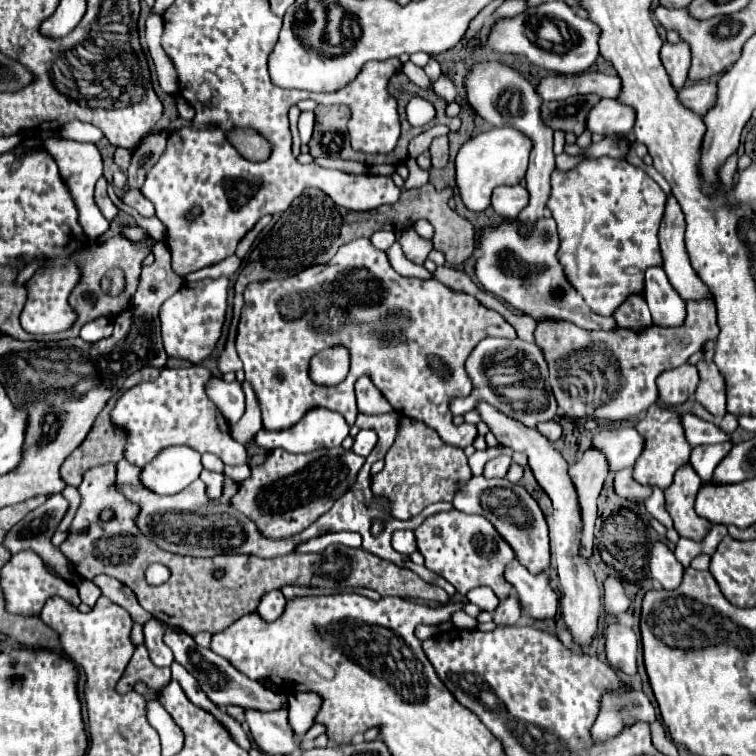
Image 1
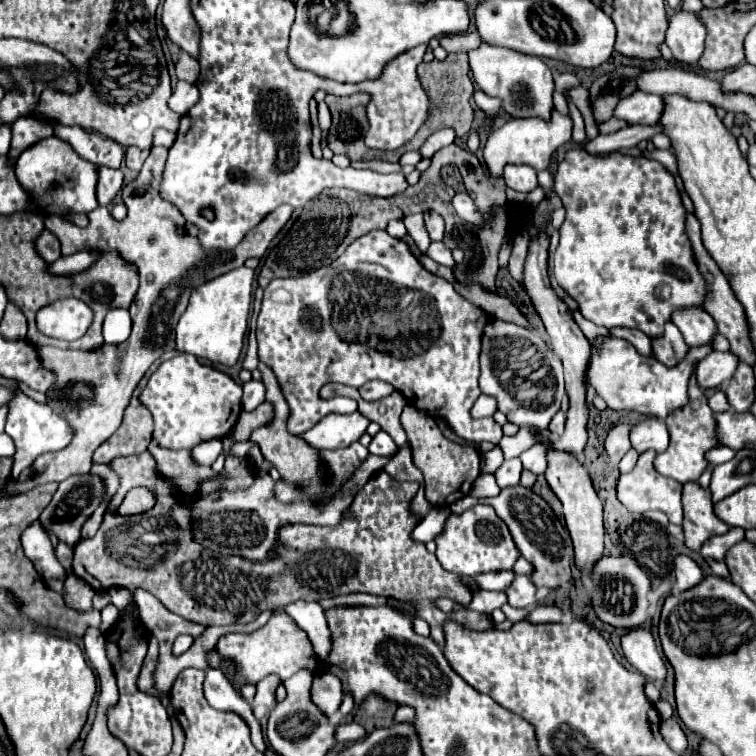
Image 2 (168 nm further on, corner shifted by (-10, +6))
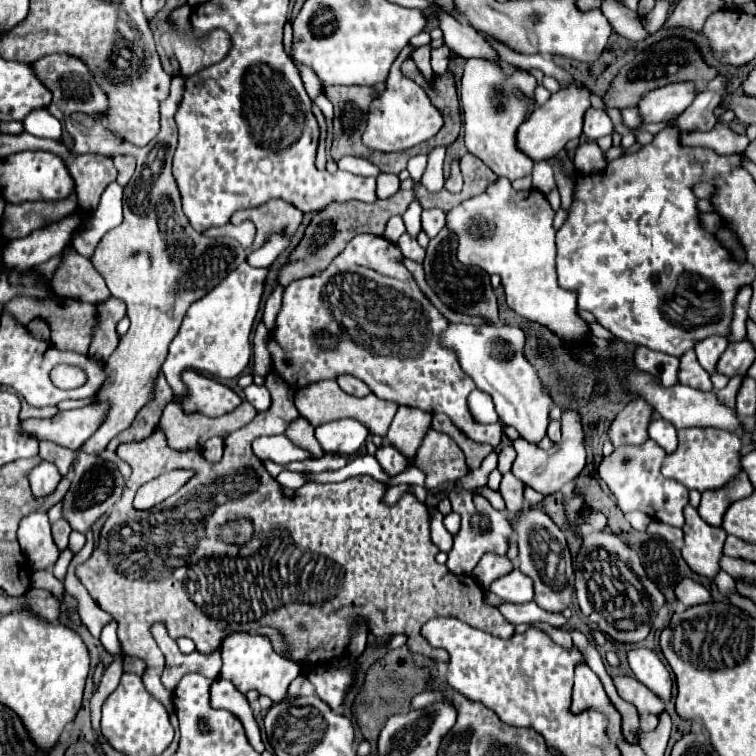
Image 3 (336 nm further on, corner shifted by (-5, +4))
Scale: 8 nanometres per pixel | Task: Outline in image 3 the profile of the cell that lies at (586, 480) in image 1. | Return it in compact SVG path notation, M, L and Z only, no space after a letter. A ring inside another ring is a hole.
M633 399L613 421L609 429L609 439L615 447L619 445L641 445L649 439L647 427L653 415L653 407L643 399Z

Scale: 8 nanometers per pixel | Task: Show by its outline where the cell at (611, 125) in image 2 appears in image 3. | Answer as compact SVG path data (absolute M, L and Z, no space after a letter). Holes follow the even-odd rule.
M637 107L623 109L621 113L623 113L623 121L625 121L625 125L627 125L629 129L637 129L637 127L641 127L643 119L639 119L639 109L637 109Z

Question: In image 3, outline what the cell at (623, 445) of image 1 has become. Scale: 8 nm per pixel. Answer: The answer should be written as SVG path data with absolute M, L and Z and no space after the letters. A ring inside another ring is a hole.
M663 419L651 421L651 425L649 425L649 437L651 437L657 445L661 445L667 453L675 451L677 443L679 443L679 439L677 439L677 429L675 429L671 423L663 421Z

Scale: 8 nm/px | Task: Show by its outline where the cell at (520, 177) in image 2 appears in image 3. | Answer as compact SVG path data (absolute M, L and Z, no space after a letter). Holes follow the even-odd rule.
M467 59L465 61L465 75L461 77L461 109L463 109L465 147L467 147L469 153L479 157L495 175L507 177L509 181L531 175L531 169L533 169L533 163L535 163L531 157L523 155L523 151L519 151L517 143L515 143L517 129L527 119L527 113L529 113L527 99L533 99L535 87L537 87L537 79L531 73L527 73L525 69L513 71L511 75L503 75L503 71L499 71L499 65L487 63L487 59ZM515 91L519 91L525 99L517 97Z

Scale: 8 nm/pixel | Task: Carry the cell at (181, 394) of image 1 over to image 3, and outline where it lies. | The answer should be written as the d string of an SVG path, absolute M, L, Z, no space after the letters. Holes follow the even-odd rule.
M183 371L181 377L189 387L189 397L183 397L183 407L187 413L199 411L207 417L221 417L237 409L243 401L229 387L197 371Z

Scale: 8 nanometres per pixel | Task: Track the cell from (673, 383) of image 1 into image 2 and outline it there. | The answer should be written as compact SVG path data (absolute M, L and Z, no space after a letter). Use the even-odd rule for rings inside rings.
M712 351L710 355L706 355L702 361L698 361L696 365L696 383L702 389L716 389L720 387L728 377L732 377L734 369L738 365L738 357L732 355L730 351L726 353L718 353Z

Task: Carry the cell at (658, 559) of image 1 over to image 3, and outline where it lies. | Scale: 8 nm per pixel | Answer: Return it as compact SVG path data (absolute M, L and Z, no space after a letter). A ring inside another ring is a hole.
M683 579L675 587L675 595L685 607L693 607L699 603L711 603L711 593L701 583L697 583L693 579Z

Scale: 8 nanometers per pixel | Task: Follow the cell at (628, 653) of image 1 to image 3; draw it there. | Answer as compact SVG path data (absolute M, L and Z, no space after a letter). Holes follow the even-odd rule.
M633 649L633 651L629 651L627 659L629 659L629 665L631 665L637 681L641 681L661 701L667 703L671 699L673 681L671 681L667 667L659 661L659 657L651 649Z

